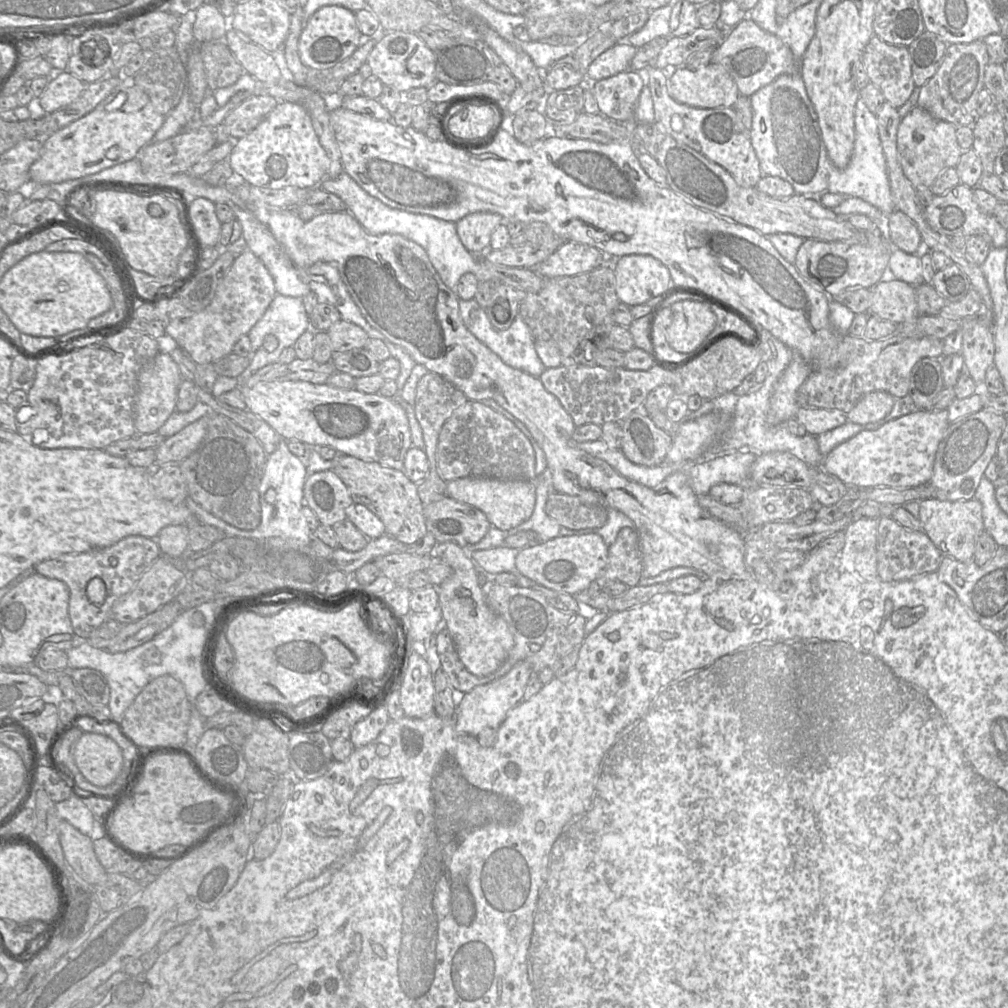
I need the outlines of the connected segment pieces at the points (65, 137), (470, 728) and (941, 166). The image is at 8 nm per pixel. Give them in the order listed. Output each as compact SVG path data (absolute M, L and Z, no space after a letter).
M133 78L116 87L90 113L40 139L40 157L29 169L32 184L59 183L95 174L132 160L160 129L165 116L154 109L148 95L133 84Z
M520 661L501 678L477 686L464 694L459 698L459 705L454 717L455 729L460 733L476 737L482 746L492 746L496 740L497 730L510 710L522 701L525 688L533 673L534 671L528 662Z
M917 106L900 121L897 131L897 151L903 172L914 188L930 188L944 170L956 167L962 154L955 125L936 119Z

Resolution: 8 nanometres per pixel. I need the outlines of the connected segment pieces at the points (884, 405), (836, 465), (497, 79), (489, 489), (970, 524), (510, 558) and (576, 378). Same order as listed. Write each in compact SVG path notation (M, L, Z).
M882 391L864 395L846 414L849 422L865 425L885 418L892 410L895 398Z
M947 409L938 412L915 410L896 418L876 430L863 430L835 447L821 463L821 468L853 488L915 487L928 483L932 477L938 445L949 426Z
M450 37L448 43L434 51L436 80L452 84L469 86L490 81L510 96L518 82L496 52L482 39L471 40L464 37Z
M464 477L447 482L446 496L481 510L491 526L508 531L532 516L536 503L536 487L534 481L527 480Z
M936 498L924 499L919 505L919 521L942 557L953 557L961 562L971 562L974 556L975 540L984 531L981 503L972 498L960 501L942 501Z
M501 546L475 551L471 554L471 558L479 570L483 570L490 576L503 572L512 573L517 578L518 586L534 589L534 584L537 583L524 576L516 568L515 559L522 549L524 548Z
M655 364L647 371L573 365L546 368L539 378L546 390L558 398L563 408L572 417L576 427L590 423L602 426L607 422L621 422L636 409L641 409L648 394L658 386L674 387L679 382L679 370L666 370Z

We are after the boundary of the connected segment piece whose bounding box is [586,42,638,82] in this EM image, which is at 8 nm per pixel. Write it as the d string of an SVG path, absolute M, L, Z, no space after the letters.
M618 42L601 53L588 67L586 81L595 82L631 69L638 48L629 42Z

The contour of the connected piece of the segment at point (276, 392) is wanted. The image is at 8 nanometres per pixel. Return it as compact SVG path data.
M254 374L242 384L240 391L247 410L263 419L285 440L298 440L307 446L330 446L343 455L376 462L402 472L404 470L405 455L413 443L407 414L393 398L306 381L259 381Z

